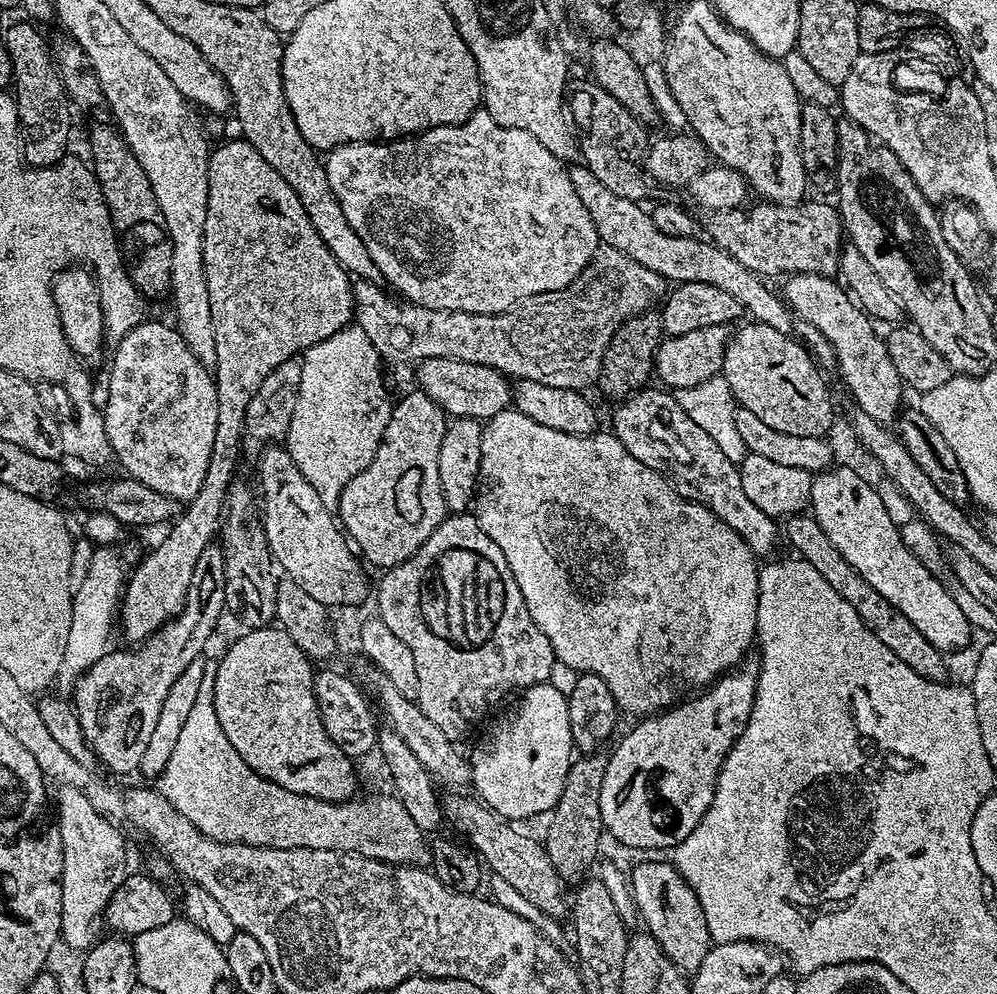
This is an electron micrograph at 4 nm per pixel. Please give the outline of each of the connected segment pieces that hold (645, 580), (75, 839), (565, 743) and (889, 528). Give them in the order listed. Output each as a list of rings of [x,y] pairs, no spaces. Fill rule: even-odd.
[[[512,406],[494,414],[494,418],[483,425],[480,434],[482,454],[474,515],[479,520],[484,535],[496,543],[498,550],[502,550],[514,574],[514,582],[518,582],[518,590],[522,590],[526,610],[530,610],[530,618],[538,626],[538,630],[546,634],[546,638],[550,638],[550,646],[557,661],[573,668],[573,673],[589,672],[594,676],[601,676],[606,686],[610,686],[610,694],[614,694],[616,707],[621,713],[629,712],[636,716],[632,718],[648,718],[653,714],[663,713],[663,708],[678,703],[687,692],[696,694],[707,689],[721,676],[731,673],[745,659],[743,656],[747,654],[748,647],[756,640],[760,568],[758,558],[752,553],[750,546],[746,546],[744,539],[730,530],[726,522],[719,520],[710,509],[701,504],[682,499],[672,489],[666,477],[638,462],[638,458],[634,458],[634,454],[630,454],[626,446],[622,446],[618,437],[605,432],[600,430],[591,436],[579,436],[550,430],[550,426],[542,426],[542,422],[534,422],[534,418],[526,418],[526,414],[517,412]]]
[[[68,788],[56,800],[56,812],[60,815],[60,853],[64,855],[64,865],[60,871],[62,886],[62,926],[60,934],[63,943],[73,950],[87,950],[92,947],[96,936],[96,919],[105,915],[112,895],[124,880],[124,840],[115,823],[96,808],[91,795],[80,788]]]
[[[545,682],[523,689],[516,713],[498,721],[472,756],[470,752],[471,787],[476,788],[475,795],[509,822],[551,813],[572,769],[574,745],[568,698],[554,685]]]
[[[833,466],[813,479],[810,512],[815,516],[818,526],[822,526],[826,538],[834,542],[838,554],[842,554],[842,558],[846,558],[846,562],[850,562],[850,566],[854,566],[854,570],[858,570],[858,574],[862,574],[862,578],[866,578],[866,582],[870,582],[870,586],[874,586],[874,590],[878,590],[878,594],[882,594],[882,598],[886,598],[886,602],[890,602],[894,610],[905,615],[931,646],[943,654],[949,654],[971,642],[972,624],[968,621],[971,620],[969,613],[963,612],[950,593],[940,586],[938,578],[930,574],[922,562],[906,548],[900,537],[900,528],[886,514],[877,489],[858,478],[850,466]]]

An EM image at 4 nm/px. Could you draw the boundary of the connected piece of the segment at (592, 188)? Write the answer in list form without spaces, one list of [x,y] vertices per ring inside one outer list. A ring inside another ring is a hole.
[[[577,166],[577,168],[569,167],[567,169],[568,177],[570,178],[570,182],[574,186],[574,194],[578,194],[578,199],[582,201],[582,206],[586,206],[586,214],[590,214],[590,222],[594,222],[594,230],[596,231],[599,243],[606,248],[613,248],[614,250],[618,250],[622,254],[626,254],[626,258],[634,258],[634,262],[638,262],[648,270],[654,270],[656,274],[664,277],[665,281],[675,282],[677,285],[682,284],[693,284],[694,282],[702,282],[703,284],[708,284],[712,288],[717,288],[721,293],[725,292],[726,294],[730,294],[730,298],[734,298],[734,302],[738,302],[741,306],[746,309],[747,315],[748,312],[753,321],[757,324],[765,324],[766,326],[770,326],[774,330],[778,330],[779,332],[791,333],[792,329],[792,320],[794,321],[794,316],[791,311],[787,308],[787,305],[777,296],[777,298],[764,286],[765,281],[761,279],[759,275],[749,271],[748,268],[744,267],[740,262],[733,259],[731,255],[726,250],[721,248],[717,248],[715,244],[709,242],[707,239],[704,240],[696,240],[697,237],[695,235],[691,236],[671,236],[670,234],[662,234],[662,230],[658,230],[658,226],[654,226],[654,222],[652,221],[651,215],[647,211],[643,212],[642,209],[639,208],[638,205],[635,204],[635,199],[632,199],[629,196],[619,196],[618,194],[614,194],[614,190],[610,190],[610,186],[602,186],[602,182],[598,182],[598,178],[594,178],[594,174],[589,168],[585,168],[583,166]]]

